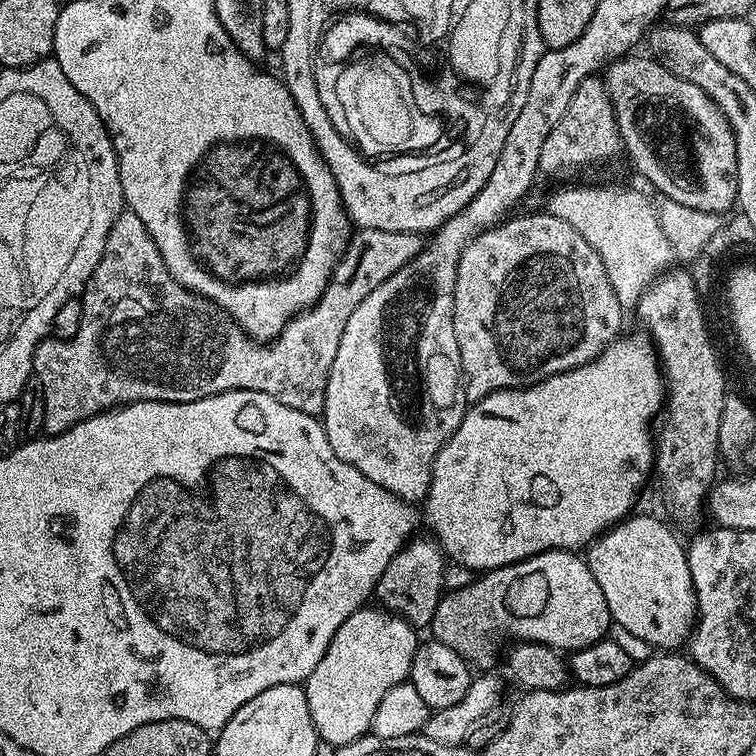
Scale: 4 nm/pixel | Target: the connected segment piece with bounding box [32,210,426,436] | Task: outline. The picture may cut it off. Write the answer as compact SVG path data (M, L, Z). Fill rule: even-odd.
M126 210L114 218L114 226L110 226L110 234L106 238L102 262L98 262L98 268L84 286L82 326L78 326L78 334L74 334L72 340L46 339L38 350L34 350L32 371L44 395L44 432L48 436L61 436L91 416L143 400L185 404L234 390L270 394L270 398L279 404L290 406L307 416L319 417L324 411L330 366L334 362L334 354L338 354L342 330L346 330L350 314L354 314L354 310L358 310L362 301L378 290L386 278L414 259L424 249L425 243L425 237L418 232L373 228L353 231L348 249L332 271L320 299L307 312L293 316L275 340L264 343L246 335L213 300L198 296L178 283L170 270L166 270L166 262L162 262L162 254L154 238L150 238L150 230L146 230L142 218Z

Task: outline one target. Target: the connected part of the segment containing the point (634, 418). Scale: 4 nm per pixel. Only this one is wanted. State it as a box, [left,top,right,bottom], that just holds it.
[422,334,665,570]

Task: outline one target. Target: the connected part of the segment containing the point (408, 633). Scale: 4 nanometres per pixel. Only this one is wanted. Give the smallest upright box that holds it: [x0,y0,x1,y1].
[303,606,418,746]

